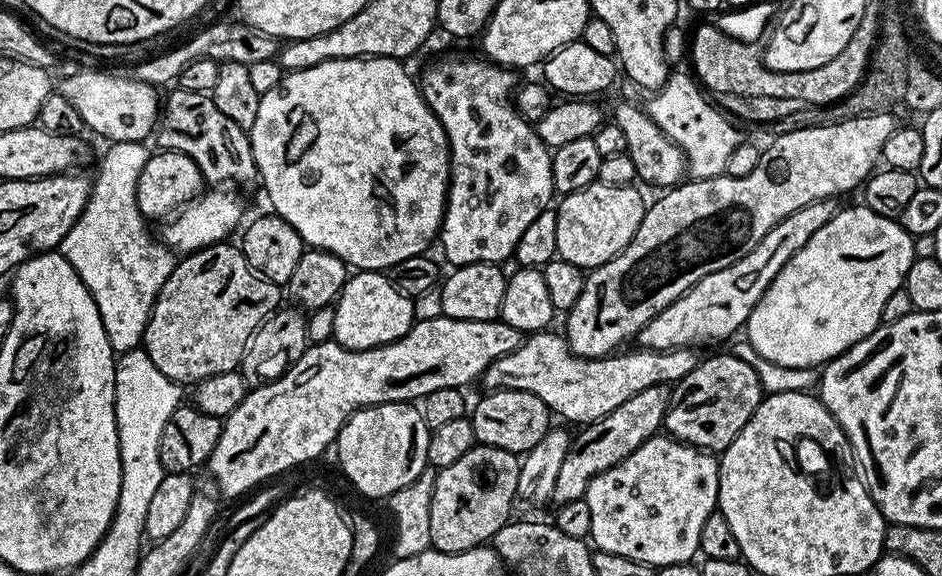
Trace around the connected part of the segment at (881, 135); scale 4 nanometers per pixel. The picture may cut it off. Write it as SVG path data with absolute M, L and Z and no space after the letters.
M879 112L869 116L859 116L849 120L839 120L836 124L820 124L817 128L799 128L790 134L775 137L772 145L760 153L760 161L745 177L727 174L708 177L705 180L689 179L675 187L669 187L656 201L647 205L642 226L638 234L610 262L591 269L585 275L582 294L578 302L566 313L568 332L566 339L575 356L596 360L599 356L611 356L621 347L623 340L639 337L640 331L666 306L670 306L682 294L686 294L706 274L722 270L738 262L778 222L782 222L794 210L813 204L819 200L840 198L843 192L852 192L877 171L881 163L880 151L898 127L892 112Z

